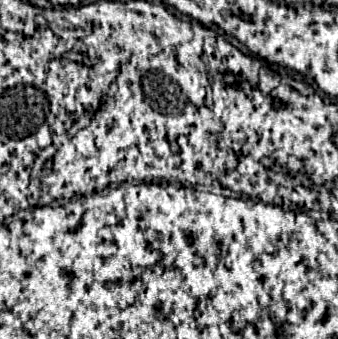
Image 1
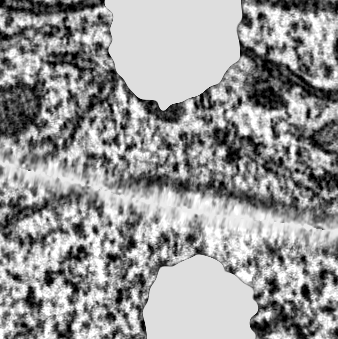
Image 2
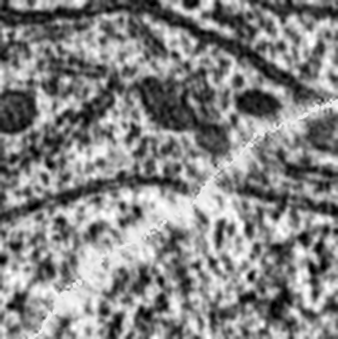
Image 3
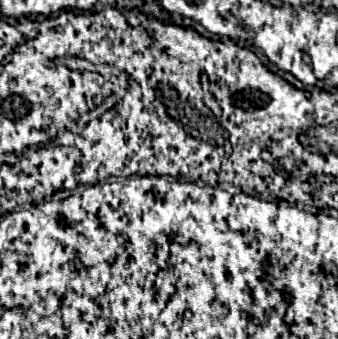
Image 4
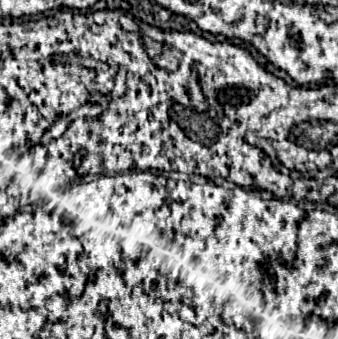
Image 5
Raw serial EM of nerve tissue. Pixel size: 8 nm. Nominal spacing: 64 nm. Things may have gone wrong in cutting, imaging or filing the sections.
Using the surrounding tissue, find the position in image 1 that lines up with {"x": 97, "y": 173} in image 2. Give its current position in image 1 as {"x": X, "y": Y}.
{"x": 103, "y": 171}

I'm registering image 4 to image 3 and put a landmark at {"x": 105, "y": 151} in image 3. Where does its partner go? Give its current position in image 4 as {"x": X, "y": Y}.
{"x": 109, "y": 148}

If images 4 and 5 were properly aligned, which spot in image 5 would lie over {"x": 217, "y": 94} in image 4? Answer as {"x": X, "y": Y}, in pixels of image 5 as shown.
{"x": 212, "y": 91}

